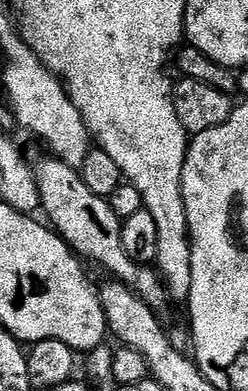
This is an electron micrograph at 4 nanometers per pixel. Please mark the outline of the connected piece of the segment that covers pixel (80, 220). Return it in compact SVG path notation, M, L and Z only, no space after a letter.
M55 156L47 157L40 163L35 163L34 173L36 187L40 192L42 214L45 214L43 217L50 223L51 229L55 230L72 249L73 254L85 263L93 262L94 265L101 266L108 276L126 284L139 298L146 300L152 310L164 312L168 302L170 303L168 288L151 265L132 262L130 256L126 256L126 248L122 248L122 219L114 212L108 200L86 188L86 180L77 167L66 164Z

